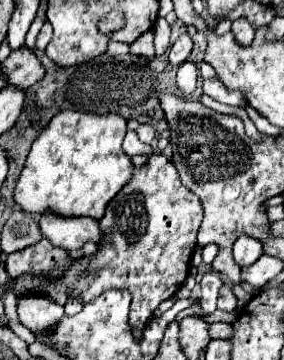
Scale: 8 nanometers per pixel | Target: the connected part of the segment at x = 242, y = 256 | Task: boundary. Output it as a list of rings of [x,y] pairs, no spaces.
[[[240,236],[234,242],[234,260],[238,266],[250,266],[262,256],[262,244],[256,238]]]

